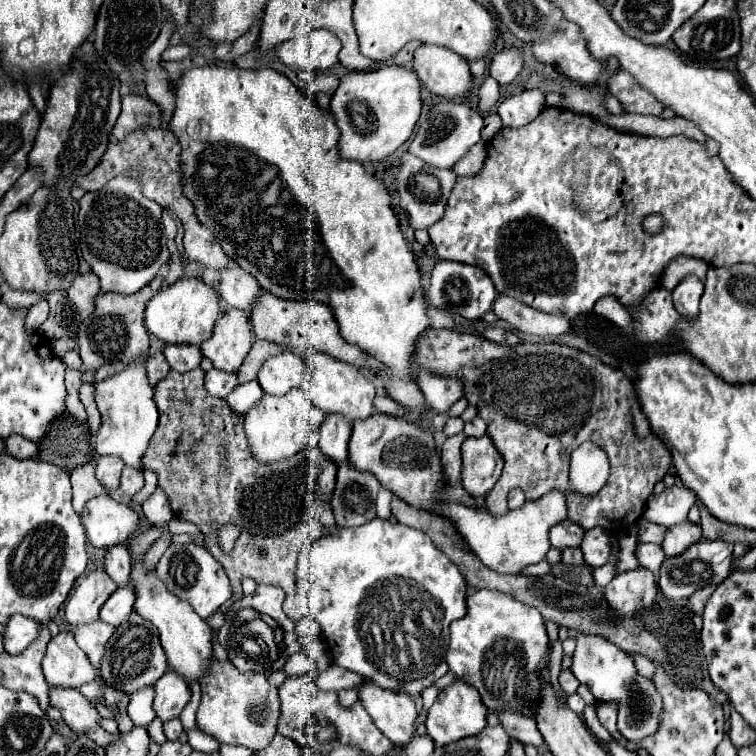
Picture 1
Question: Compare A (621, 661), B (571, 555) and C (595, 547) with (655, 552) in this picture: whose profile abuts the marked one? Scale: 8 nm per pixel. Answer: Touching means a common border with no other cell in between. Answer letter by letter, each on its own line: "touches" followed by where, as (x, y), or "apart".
A: apart
B: apart
C: apart

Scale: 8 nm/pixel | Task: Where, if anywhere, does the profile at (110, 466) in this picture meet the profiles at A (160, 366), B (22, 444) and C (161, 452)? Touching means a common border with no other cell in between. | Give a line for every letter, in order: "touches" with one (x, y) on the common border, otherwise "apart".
A: apart
B: apart
C: apart

